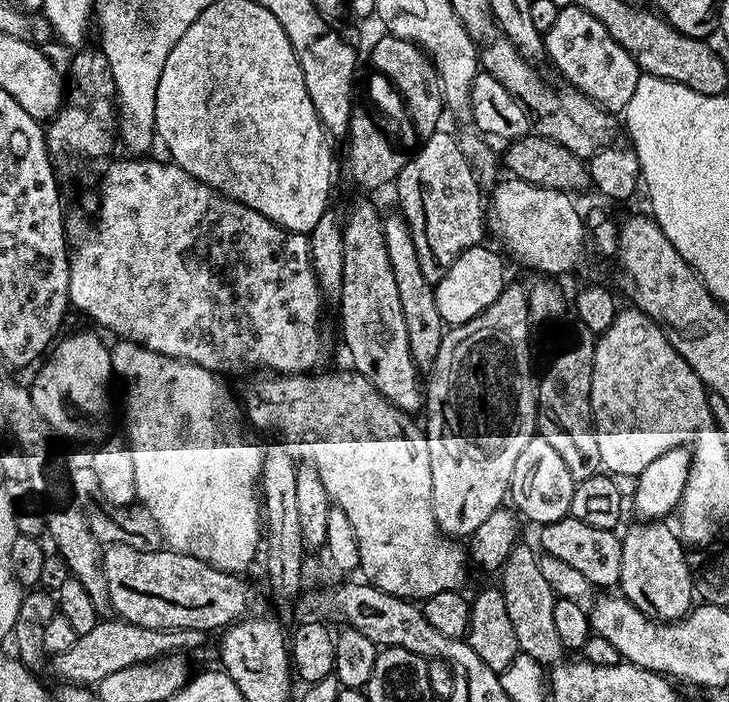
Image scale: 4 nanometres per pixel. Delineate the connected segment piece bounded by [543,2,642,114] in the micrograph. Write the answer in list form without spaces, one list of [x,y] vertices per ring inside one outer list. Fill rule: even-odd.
[[[576,3],[560,10],[554,26],[543,33],[544,51],[547,59],[565,76],[571,87],[586,94],[599,108],[613,114],[623,113],[626,102],[634,95],[634,86],[638,86],[638,78],[642,75],[634,58],[614,38],[610,38],[610,30],[594,18],[594,14],[586,14]]]

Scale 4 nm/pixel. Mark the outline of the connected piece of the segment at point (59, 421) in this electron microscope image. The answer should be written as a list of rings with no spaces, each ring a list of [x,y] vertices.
[[[76,332],[62,340],[35,369],[36,377],[30,383],[32,401],[34,410],[38,410],[57,437],[84,440],[99,426],[100,415],[108,404],[108,378],[113,373],[112,354],[109,345],[104,345],[92,332]]]

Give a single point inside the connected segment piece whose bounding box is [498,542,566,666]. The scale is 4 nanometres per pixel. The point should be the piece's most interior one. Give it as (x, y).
(530, 602)

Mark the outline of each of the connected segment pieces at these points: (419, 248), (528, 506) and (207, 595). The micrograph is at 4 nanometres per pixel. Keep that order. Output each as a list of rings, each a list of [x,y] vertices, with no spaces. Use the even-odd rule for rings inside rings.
[[[438,130],[423,141],[421,148],[409,155],[406,166],[402,166],[394,181],[400,199],[398,212],[412,235],[418,266],[433,285],[467,248],[477,247],[486,236],[486,204],[483,199],[480,201],[481,181],[466,154],[462,154],[459,139],[444,131]]]
[[[537,434],[530,442],[526,442],[522,454],[518,454],[510,489],[511,507],[525,521],[533,520],[536,526],[553,524],[569,515],[577,483],[570,470],[566,470],[566,462],[562,462],[560,455],[554,451],[554,446]]]
[[[117,544],[107,545],[103,554],[108,603],[119,619],[147,628],[193,628],[211,634],[215,628],[223,630],[229,624],[249,615],[248,603],[252,600],[252,592],[248,589],[247,582],[240,580],[244,578],[235,572],[223,572],[207,560],[199,560],[197,556],[188,556],[185,552],[143,552],[134,550],[134,546]]]

